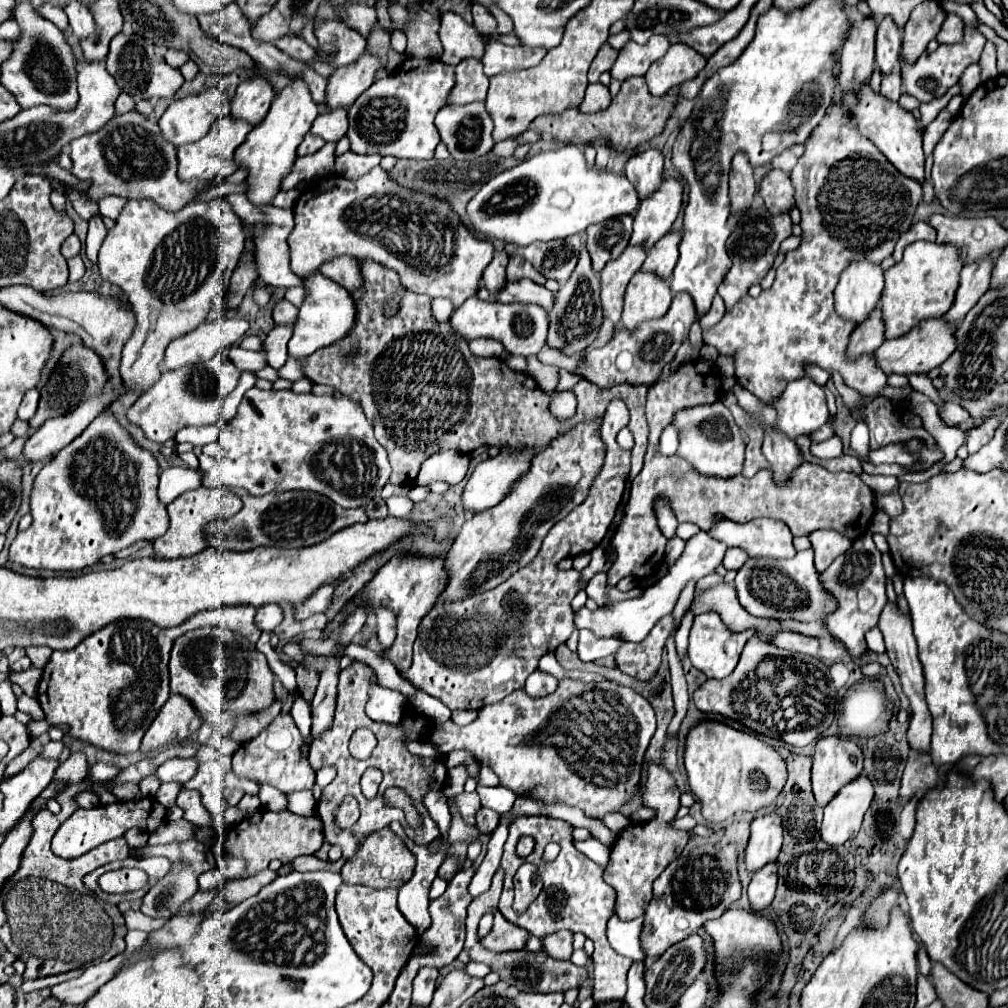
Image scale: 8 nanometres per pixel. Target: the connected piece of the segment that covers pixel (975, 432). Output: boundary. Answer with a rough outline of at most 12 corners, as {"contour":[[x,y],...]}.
{"contour":[[988,417],[972,429],[968,451],[976,453],[994,435],[998,417]]}

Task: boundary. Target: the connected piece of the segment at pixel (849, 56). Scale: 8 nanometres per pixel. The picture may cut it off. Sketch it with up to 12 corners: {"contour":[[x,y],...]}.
{"contour":[[874,19],[854,23],[840,55],[840,93],[874,67]]}

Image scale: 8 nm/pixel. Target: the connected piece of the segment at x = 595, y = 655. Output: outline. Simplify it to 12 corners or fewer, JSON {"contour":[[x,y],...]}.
{"contour":[[580,631],[580,661],[614,655],[620,639],[594,639]]}

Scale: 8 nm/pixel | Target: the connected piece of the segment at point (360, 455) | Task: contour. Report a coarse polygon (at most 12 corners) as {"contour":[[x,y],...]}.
{"contour":[[246,391],[212,475],[366,507],[390,479],[358,403]]}

